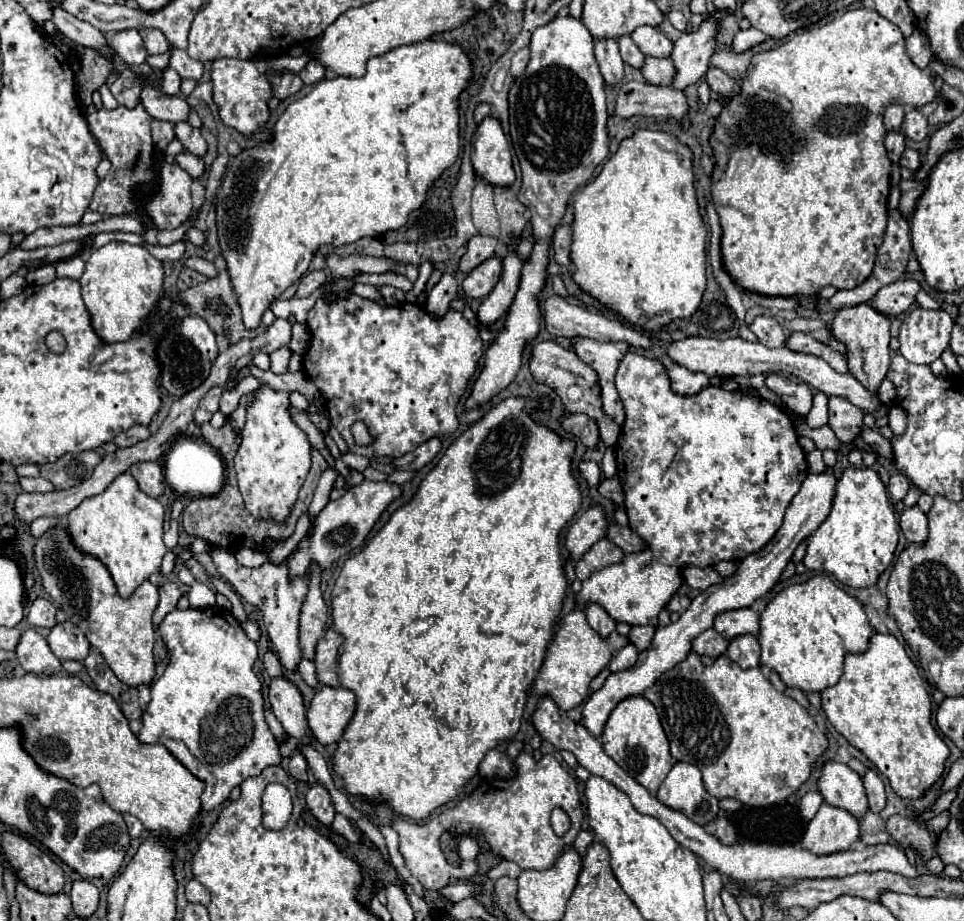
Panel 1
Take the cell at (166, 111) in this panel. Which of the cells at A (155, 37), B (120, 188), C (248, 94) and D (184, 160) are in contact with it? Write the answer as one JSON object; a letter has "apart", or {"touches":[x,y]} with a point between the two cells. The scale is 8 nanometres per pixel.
{"A":"apart","B":{"touches":[146,111]},"C":"apart","D":"apart"}

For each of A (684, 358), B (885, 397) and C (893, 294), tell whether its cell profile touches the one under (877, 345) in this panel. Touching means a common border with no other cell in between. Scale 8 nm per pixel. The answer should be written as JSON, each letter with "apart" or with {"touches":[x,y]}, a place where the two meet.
{"A":{"touches":[862,384]},"B":{"touches":[880,385]},"C":{"touches":[879,311]}}

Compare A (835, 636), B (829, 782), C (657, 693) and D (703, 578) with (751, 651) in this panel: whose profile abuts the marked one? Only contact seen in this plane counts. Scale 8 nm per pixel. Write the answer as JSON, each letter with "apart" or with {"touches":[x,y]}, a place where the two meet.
{"A":{"touches":[760,650]},"B":"apart","C":{"touches":[739,665]},"D":"apart"}

